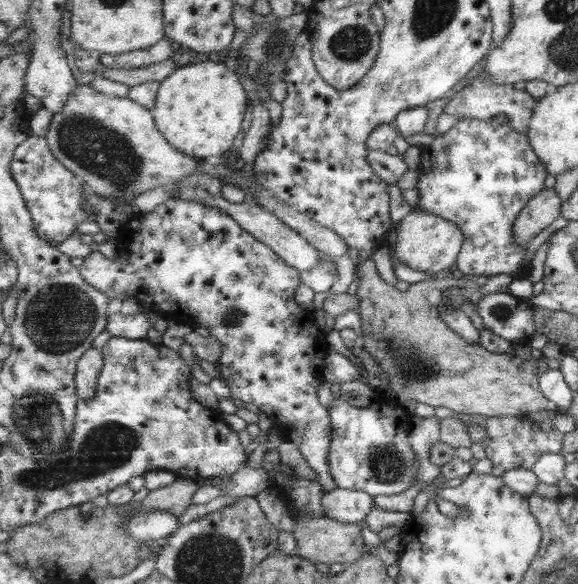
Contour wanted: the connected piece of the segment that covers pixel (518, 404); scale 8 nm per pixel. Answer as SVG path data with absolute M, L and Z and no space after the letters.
M374 261L356 263L359 270L357 297L361 297L360 311L362 337L360 344L388 375L383 381L390 388L393 399L403 403L415 399L432 407L447 407L455 413L476 413L487 417L521 416L537 418L553 403L541 392L537 360L527 361L515 353L493 353L482 344L472 344L434 313L434 300L439 300L444 290L451 286L449 279L430 279L414 283L408 292L390 287L378 273Z

